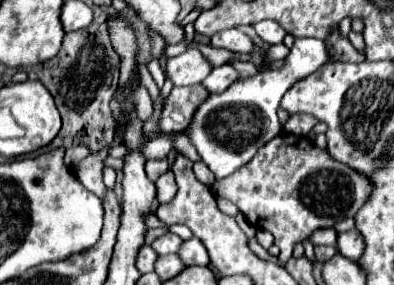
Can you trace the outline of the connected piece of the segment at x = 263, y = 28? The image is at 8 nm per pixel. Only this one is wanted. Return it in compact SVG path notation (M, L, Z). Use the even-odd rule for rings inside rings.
M259 21L257 25L253 25L255 27L255 31L257 31L257 35L265 41L265 43L269 43L269 45L275 45L275 43L283 43L283 37L287 35L287 31L285 29L281 29L281 25L277 25L275 21Z

